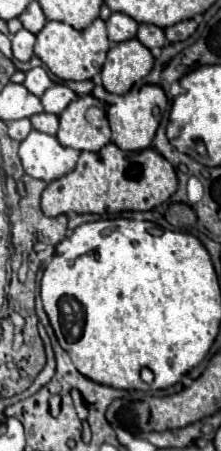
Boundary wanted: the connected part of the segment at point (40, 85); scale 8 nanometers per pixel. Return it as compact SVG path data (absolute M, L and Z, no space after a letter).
M35 67L35 69L27 71L27 79L25 79L23 85L25 85L33 95L41 97L41 95L53 85L53 81L49 79L49 75L47 75L47 71L45 71L43 67Z

